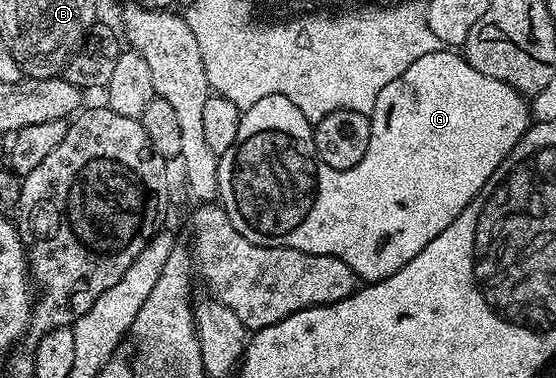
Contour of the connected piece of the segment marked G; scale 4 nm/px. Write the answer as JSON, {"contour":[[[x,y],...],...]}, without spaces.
{"contour":[[[455,51],[421,55],[421,59],[417,59],[417,63],[409,67],[409,71],[393,79],[393,83],[389,83],[389,87],[385,87],[385,91],[377,95],[377,103],[369,116],[371,134],[369,135],[369,147],[365,151],[365,159],[361,159],[361,163],[357,163],[357,167],[352,169],[334,169],[315,156],[309,122],[305,119],[305,115],[301,115],[296,105],[289,103],[289,99],[285,99],[285,95],[265,95],[265,99],[257,99],[253,107],[242,110],[237,127],[237,139],[233,139],[233,147],[229,147],[229,151],[218,154],[218,200],[229,215],[229,223],[233,223],[233,227],[237,227],[237,231],[241,231],[241,235],[245,235],[249,243],[257,243],[261,247],[296,249],[318,257],[336,257],[354,271],[360,282],[384,281],[386,277],[393,275],[401,267],[405,267],[405,263],[409,263],[413,255],[425,251],[425,247],[429,247],[429,243],[433,243],[433,239],[437,239],[437,235],[441,235],[441,231],[445,231],[445,227],[449,227],[449,223],[453,223],[453,219],[457,219],[457,215],[461,215],[461,211],[469,207],[469,203],[481,191],[481,187],[485,187],[493,171],[497,171],[497,167],[507,158],[509,151],[513,151],[513,147],[517,147],[519,140],[526,135],[533,121],[526,96],[499,79],[474,70],[465,57]]]}

